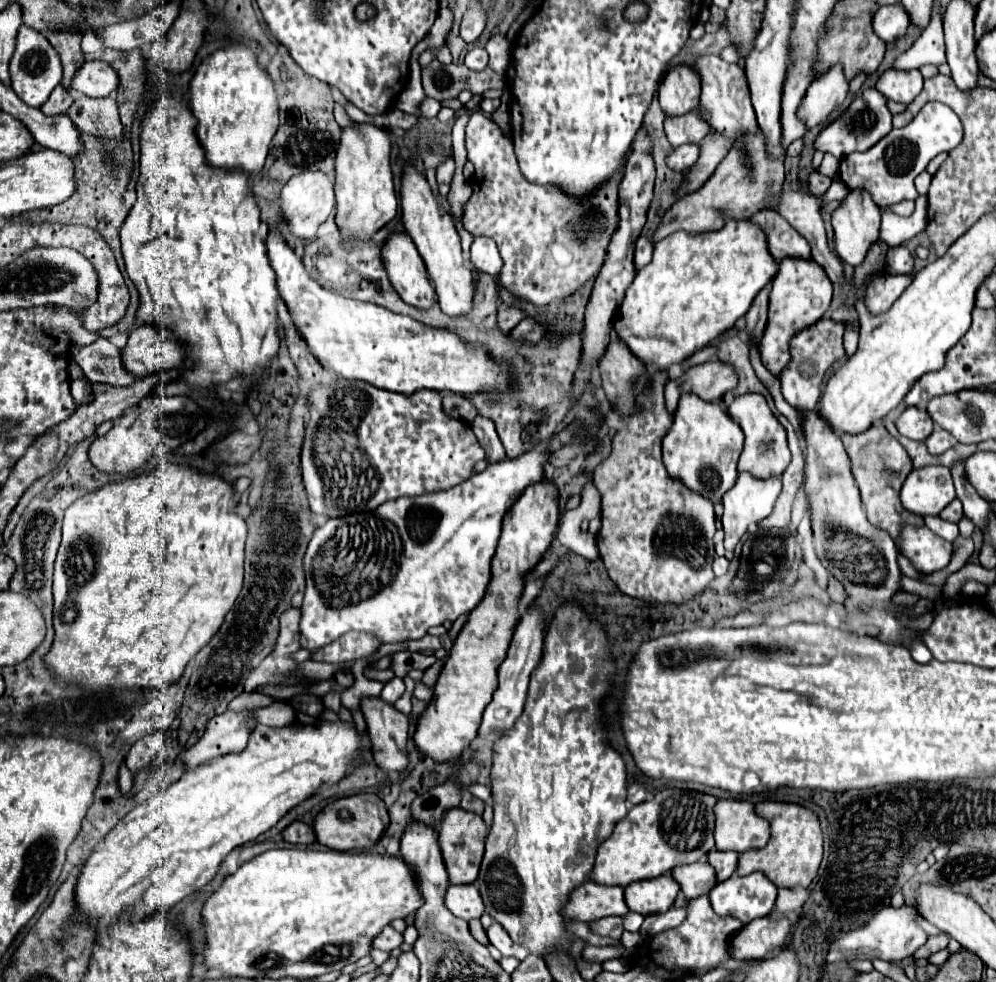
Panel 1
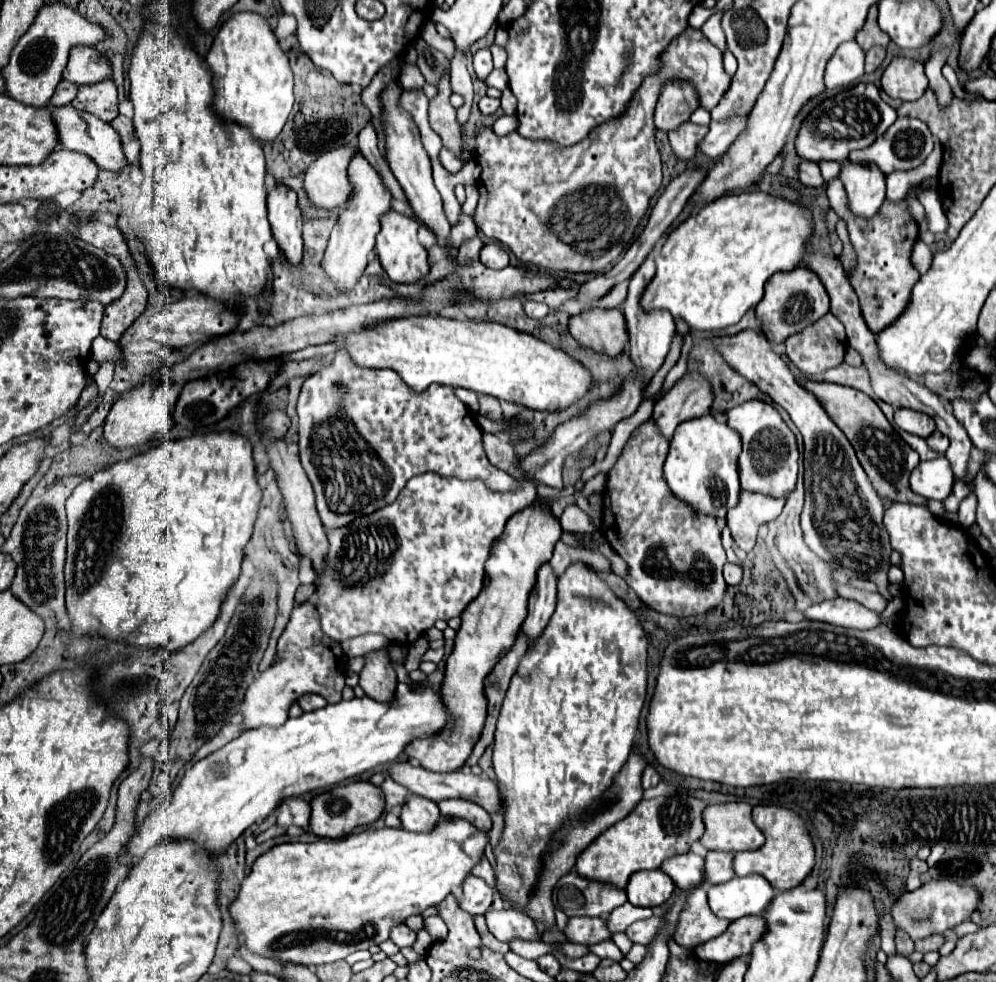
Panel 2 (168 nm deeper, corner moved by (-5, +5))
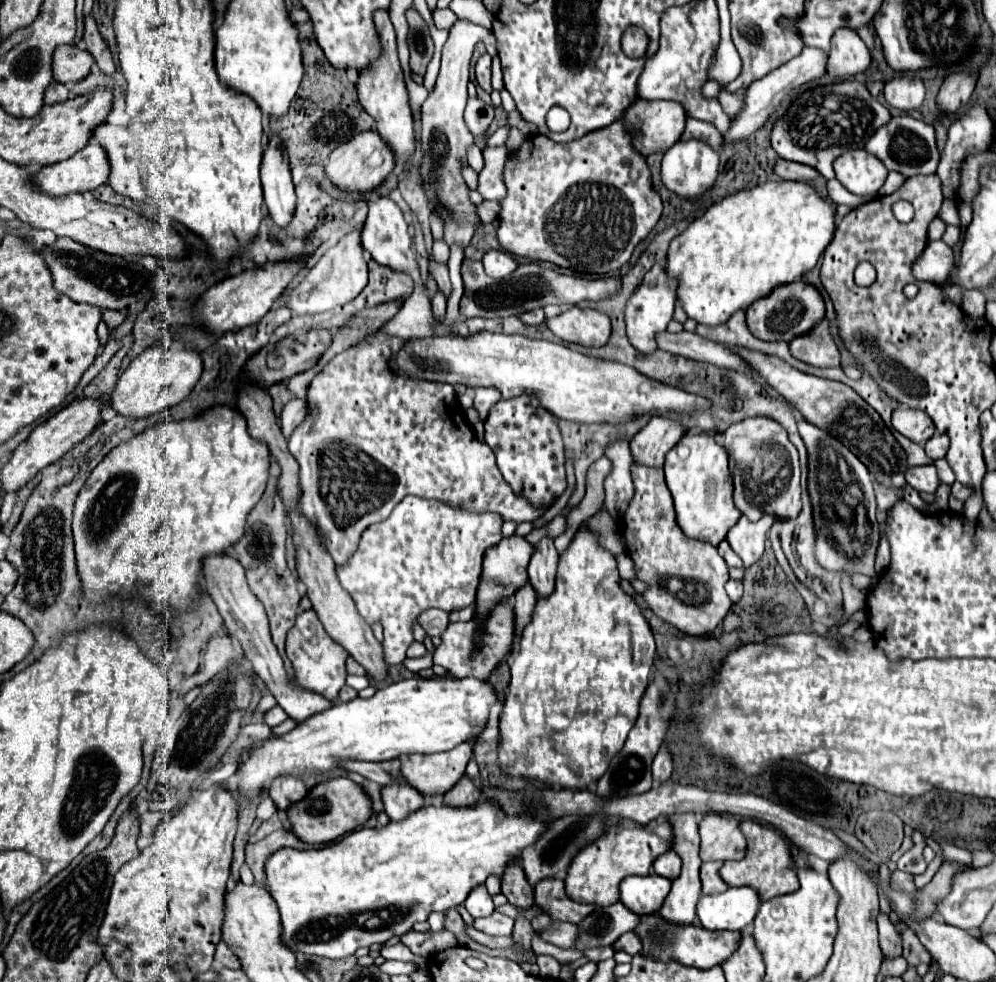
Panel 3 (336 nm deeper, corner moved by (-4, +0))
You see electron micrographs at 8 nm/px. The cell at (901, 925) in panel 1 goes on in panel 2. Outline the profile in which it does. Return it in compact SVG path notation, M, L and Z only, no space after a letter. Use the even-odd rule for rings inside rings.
M935 880L923 884L915 892L905 892L891 906L891 918L895 930L903 930L911 936L911 940L919 940L951 930L953 926L971 916L971 912L977 908L977 902L979 892L975 892L975 888L963 888L963 884L955 884L953 880Z

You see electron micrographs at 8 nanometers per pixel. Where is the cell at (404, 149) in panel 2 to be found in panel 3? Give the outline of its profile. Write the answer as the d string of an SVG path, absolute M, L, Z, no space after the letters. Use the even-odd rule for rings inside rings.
M384 9L374 11L374 27L380 37L380 47L382 47L380 57L374 59L368 69L362 69L358 73L356 89L358 89L358 99L360 99L362 107L376 119L378 133L382 135L382 139L386 143L390 143L390 147L396 153L398 165L402 167L408 161L408 157L414 153L414 129L412 129L412 111L408 105L404 73L400 69L400 61L398 61L398 53L396 53L396 33L390 23L388 11L384 11Z

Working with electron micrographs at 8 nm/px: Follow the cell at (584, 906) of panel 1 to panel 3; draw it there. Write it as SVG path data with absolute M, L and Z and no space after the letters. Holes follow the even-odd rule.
M542 879L534 887L534 903L542 907L546 915L550 915L554 921L568 921L578 923L586 913L594 911L594 905L588 903L576 903L568 899L564 891L564 883L560 879Z

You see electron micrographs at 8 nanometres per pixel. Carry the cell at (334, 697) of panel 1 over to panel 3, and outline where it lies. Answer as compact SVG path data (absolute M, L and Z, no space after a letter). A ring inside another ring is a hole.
M500 601L490 611L484 625L480 625L476 619L468 623L450 623L448 629L442 633L440 647L434 651L434 663L442 665L458 679L470 675L478 679L488 679L490 673L508 659L514 637L514 605L510 601Z

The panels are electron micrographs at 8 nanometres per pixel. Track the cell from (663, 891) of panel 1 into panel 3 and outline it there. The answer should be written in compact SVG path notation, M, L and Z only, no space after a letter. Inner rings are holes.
M656 873L644 877L626 877L620 883L620 901L636 915L656 913L668 893L670 881Z

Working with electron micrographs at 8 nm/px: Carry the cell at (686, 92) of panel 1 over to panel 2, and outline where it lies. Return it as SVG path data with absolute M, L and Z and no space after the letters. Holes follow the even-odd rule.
M669 80L657 102L655 126L663 132L675 130L679 124L687 122L689 116L699 108L697 88L689 80Z

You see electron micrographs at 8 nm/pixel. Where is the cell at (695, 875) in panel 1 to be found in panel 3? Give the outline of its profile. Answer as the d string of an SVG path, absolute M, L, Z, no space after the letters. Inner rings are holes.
M672 849L662 853L662 857L658 857L654 861L654 871L666 879L676 879L680 873L680 867L682 867L682 861L680 861L678 853L674 853Z

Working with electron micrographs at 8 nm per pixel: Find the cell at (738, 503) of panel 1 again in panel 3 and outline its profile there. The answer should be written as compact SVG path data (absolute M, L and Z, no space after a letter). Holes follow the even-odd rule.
M762 515L760 521L752 523L748 517L740 517L738 523L728 531L726 541L734 549L734 553L744 561L744 567L756 563L764 553L766 533L772 527L774 517Z

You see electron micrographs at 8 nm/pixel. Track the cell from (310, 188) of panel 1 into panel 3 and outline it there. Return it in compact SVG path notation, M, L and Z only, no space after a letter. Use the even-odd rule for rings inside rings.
M362 131L354 135L350 141L342 143L332 151L332 155L324 161L328 179L342 191L342 193L366 193L378 187L396 167L396 155L392 147L376 133L376 131Z

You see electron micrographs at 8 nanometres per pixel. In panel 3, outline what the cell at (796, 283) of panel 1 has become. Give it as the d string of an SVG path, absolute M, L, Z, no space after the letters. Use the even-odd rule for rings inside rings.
M792 281L774 287L766 297L760 297L746 309L746 323L754 337L762 341L792 341L794 337L808 333L818 321L824 319L824 299L816 287L804 281Z

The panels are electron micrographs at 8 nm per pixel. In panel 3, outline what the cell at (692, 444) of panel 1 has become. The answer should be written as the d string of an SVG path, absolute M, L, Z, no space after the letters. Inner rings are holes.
M688 433L672 447L672 451L666 453L664 463L666 485L672 489L680 529L688 537L708 541L712 545L718 545L726 537L728 529L740 519L740 513L732 501L734 485L728 469L728 455L724 451L726 449L706 433Z

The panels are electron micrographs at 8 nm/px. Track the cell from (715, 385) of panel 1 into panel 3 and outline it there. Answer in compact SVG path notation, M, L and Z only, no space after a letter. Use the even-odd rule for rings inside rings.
M652 417L650 423L630 441L630 453L634 463L648 467L662 467L664 455L680 441L684 433L686 433L684 427L676 421L664 417Z

